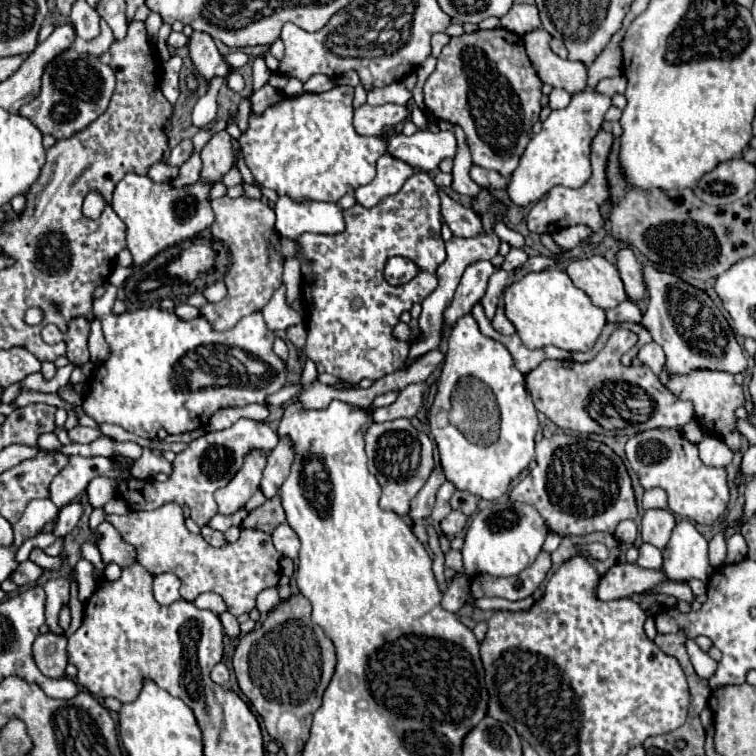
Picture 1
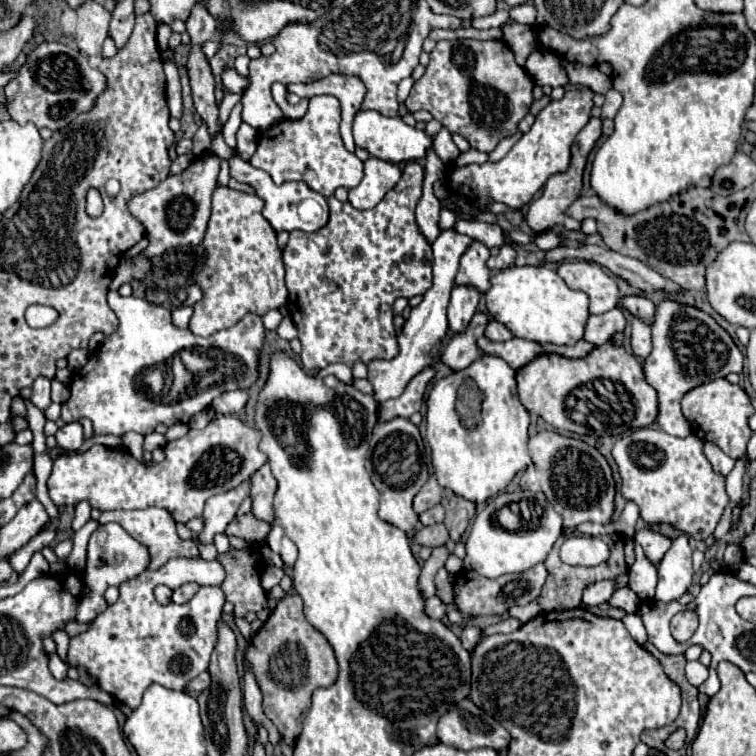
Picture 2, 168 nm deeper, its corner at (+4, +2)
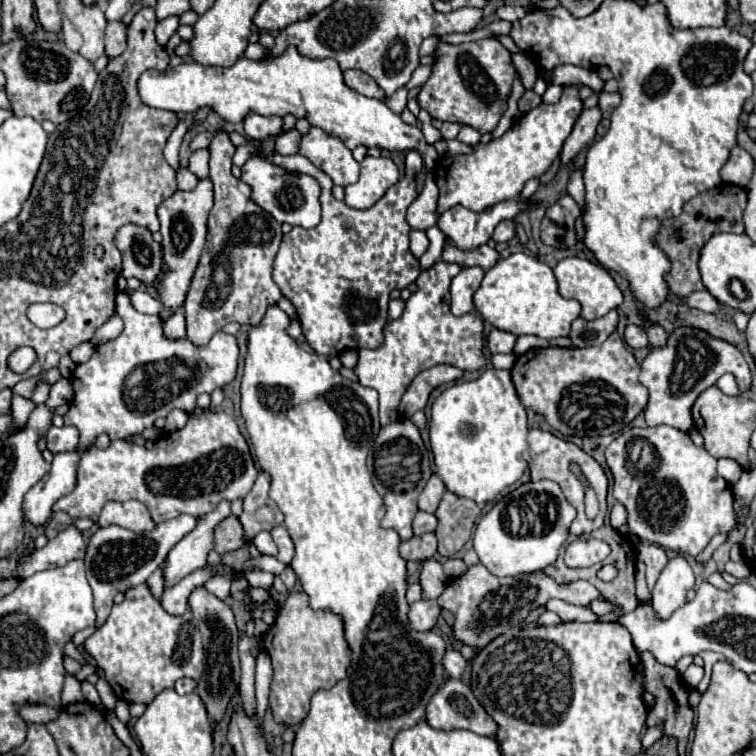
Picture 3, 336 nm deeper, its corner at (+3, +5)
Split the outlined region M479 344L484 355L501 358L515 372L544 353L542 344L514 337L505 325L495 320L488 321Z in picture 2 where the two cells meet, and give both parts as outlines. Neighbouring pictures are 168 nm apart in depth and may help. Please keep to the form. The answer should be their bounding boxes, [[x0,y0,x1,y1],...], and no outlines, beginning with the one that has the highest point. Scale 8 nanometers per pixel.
[[484,320,513,342],[479,336,544,372]]

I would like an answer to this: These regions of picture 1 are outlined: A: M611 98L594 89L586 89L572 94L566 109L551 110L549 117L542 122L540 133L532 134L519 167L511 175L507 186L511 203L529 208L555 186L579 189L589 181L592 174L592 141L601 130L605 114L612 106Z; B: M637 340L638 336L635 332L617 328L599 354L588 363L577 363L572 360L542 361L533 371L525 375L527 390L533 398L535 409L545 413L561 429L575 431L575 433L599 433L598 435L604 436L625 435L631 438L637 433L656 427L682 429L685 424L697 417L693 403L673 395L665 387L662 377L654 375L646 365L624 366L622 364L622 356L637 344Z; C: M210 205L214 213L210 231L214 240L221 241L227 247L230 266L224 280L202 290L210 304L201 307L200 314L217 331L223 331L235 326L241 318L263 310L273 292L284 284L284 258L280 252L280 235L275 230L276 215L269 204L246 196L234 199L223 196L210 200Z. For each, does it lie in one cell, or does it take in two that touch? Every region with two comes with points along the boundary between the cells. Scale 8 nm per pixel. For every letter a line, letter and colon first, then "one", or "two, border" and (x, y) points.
A: one
B: one
C: two, border (224, 280), (224, 296), (218, 301), (210, 302)

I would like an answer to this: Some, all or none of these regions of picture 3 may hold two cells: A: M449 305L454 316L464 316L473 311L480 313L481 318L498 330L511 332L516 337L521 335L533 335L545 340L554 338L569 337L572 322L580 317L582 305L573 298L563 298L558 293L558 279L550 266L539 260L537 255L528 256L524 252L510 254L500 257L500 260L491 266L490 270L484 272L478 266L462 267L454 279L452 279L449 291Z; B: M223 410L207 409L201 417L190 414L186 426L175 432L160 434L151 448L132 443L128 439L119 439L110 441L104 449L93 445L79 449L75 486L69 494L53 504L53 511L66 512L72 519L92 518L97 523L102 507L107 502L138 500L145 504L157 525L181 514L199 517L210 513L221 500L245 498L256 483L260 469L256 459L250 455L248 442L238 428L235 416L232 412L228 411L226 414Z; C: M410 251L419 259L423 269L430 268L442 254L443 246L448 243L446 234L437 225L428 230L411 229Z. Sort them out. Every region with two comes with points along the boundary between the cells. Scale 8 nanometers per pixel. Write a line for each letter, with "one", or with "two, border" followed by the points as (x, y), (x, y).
A: two, border (485, 272), (473, 294), (475, 310)
B: one
C: two, border (425, 230), (428, 244), (420, 258)

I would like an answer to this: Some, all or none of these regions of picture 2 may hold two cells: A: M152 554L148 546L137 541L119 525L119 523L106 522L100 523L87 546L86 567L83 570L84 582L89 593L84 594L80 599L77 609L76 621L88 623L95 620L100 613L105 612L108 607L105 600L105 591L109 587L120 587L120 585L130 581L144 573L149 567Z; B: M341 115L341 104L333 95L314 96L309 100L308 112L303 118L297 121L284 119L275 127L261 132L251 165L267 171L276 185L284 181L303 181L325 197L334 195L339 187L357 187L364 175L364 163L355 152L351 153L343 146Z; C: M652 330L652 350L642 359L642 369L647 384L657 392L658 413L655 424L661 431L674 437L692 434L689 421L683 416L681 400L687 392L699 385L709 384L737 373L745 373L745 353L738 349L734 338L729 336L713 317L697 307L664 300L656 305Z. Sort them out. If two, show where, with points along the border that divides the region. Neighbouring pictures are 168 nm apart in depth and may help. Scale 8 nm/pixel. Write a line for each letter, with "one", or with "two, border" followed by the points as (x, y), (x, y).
A: one
B: one
C: one

